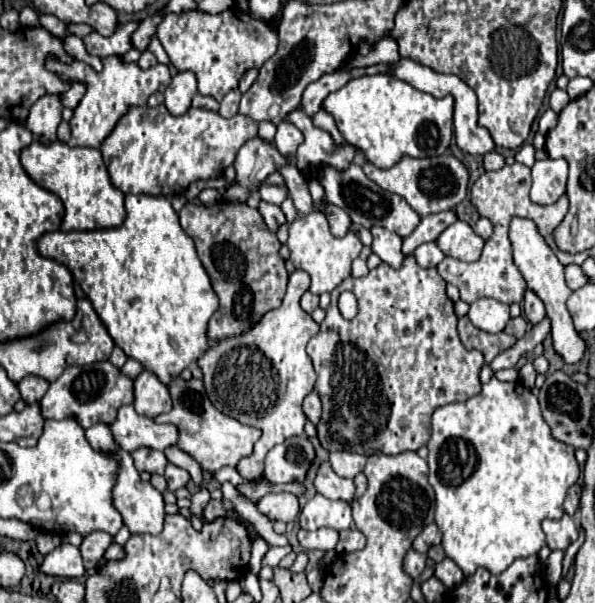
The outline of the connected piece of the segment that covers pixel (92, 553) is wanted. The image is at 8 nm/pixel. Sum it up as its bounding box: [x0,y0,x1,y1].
[79,531,111,569]

